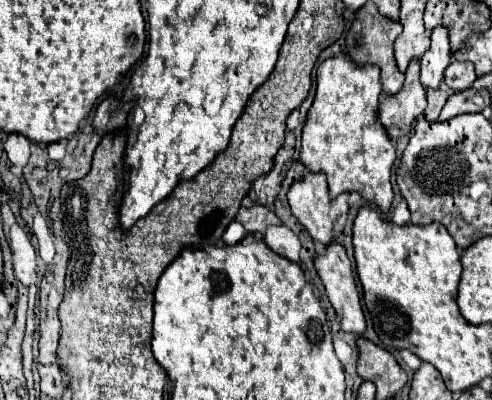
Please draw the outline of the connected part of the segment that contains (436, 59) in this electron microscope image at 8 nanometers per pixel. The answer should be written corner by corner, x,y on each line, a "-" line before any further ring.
438,25
432,31
430,49
420,57
422,85
438,87
444,79
444,69
450,65
450,61
452,61
452,55
450,55
450,43
448,43
448,29
444,29
444,25

